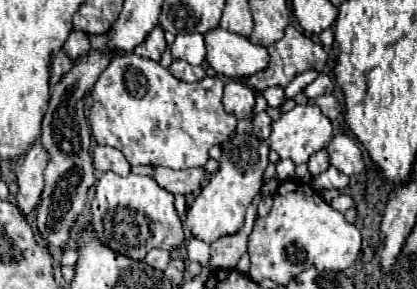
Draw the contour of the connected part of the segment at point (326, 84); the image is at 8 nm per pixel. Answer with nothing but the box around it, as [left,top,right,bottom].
[304,73,332,97]

